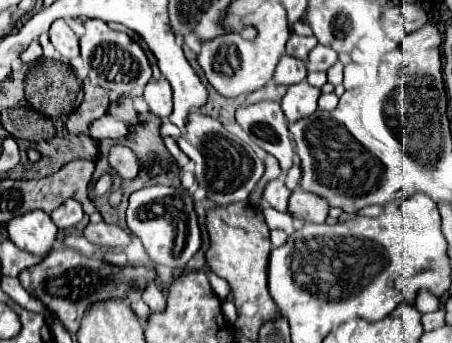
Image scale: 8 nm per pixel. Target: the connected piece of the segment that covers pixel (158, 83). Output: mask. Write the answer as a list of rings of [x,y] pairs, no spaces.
[[[159,78],[159,80],[151,80],[145,86],[145,94],[143,94],[149,110],[159,116],[159,118],[167,118],[173,110],[172,89],[167,80]]]

